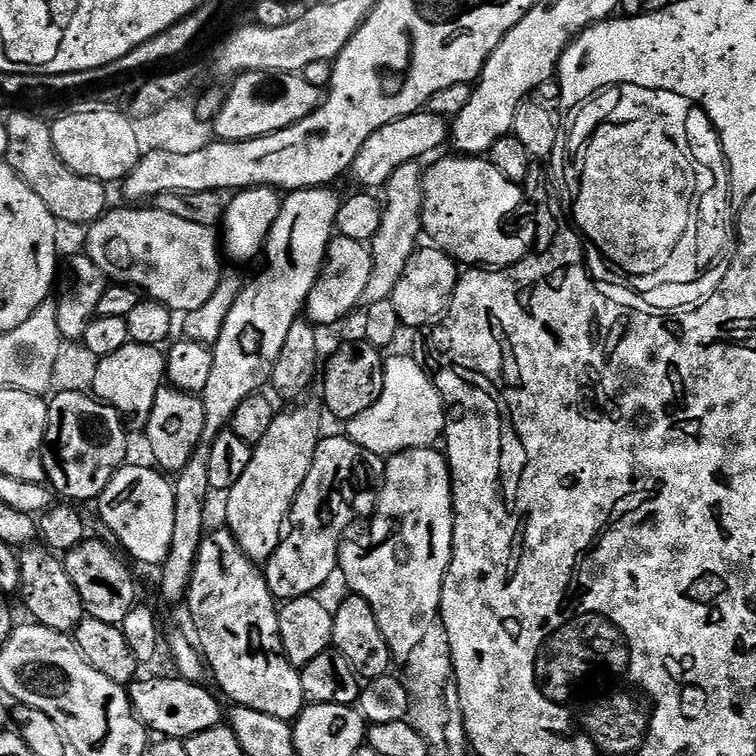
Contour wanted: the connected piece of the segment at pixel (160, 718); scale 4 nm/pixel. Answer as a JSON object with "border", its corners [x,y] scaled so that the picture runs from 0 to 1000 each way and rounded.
{"border":[[[224,892],[212,894],[208,899],[189,897],[176,899],[169,910],[169,921],[175,926],[177,944],[197,970],[212,976],[224,974],[245,980],[257,971],[267,971],[267,966],[283,966],[283,960],[298,956],[298,933],[291,933],[292,922],[279,909],[276,910],[270,905],[258,905]]]}

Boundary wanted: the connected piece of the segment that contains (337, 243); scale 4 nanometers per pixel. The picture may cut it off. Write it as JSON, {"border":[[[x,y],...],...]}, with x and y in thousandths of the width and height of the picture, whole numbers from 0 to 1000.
{"border":[[[440,311],[434,321],[434,335],[429,343],[429,354],[423,366],[415,373],[415,384],[410,384],[405,403],[406,422],[419,431],[444,429],[455,423],[471,406],[478,406],[484,373],[489,373],[492,356],[492,331],[483,319]]]}

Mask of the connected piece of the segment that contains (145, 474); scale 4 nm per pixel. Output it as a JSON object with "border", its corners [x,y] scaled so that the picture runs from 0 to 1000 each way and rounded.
{"border":[[[165,614],[148,628],[140,648],[130,659],[131,687],[142,698],[151,701],[153,720],[179,745],[212,749],[220,733],[225,733],[225,710],[230,708],[228,642],[229,636],[216,623]]]}

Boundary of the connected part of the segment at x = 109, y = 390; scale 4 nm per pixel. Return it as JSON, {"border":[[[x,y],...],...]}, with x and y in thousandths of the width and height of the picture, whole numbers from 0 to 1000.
{"border":[[[171,454],[161,458],[152,468],[131,472],[128,493],[119,515],[120,522],[143,534],[160,552],[171,557],[194,557],[204,542],[204,526],[209,526],[209,516],[220,508],[220,471],[212,460]]]}

